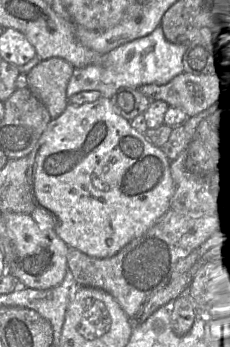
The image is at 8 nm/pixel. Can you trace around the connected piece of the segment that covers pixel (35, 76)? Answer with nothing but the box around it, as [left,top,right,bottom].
[27,57,73,119]

